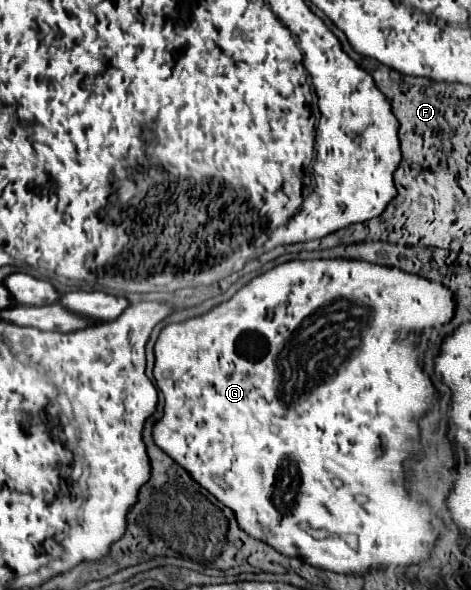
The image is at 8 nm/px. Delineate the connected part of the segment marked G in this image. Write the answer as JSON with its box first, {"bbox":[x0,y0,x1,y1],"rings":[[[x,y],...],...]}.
{"bbox":[153,260,455,574],"rings":[[[293,260],[293,262],[285,262],[285,264],[279,264],[275,266],[273,270],[253,278],[247,286],[243,286],[229,302],[225,304],[219,304],[215,308],[211,308],[207,314],[199,316],[199,318],[191,318],[183,324],[169,324],[167,328],[161,330],[159,334],[159,340],[155,344],[155,370],[153,370],[153,376],[155,376],[155,382],[157,382],[157,388],[165,394],[165,416],[153,426],[153,438],[155,438],[155,444],[167,452],[177,464],[181,464],[203,488],[207,488],[219,502],[223,502],[225,506],[229,506],[231,510],[235,510],[235,516],[237,516],[237,522],[239,526],[255,536],[257,540],[263,540],[267,544],[271,544],[275,550],[279,550],[281,554],[285,556],[299,556],[303,558],[305,562],[317,566],[317,568],[329,568],[333,572],[341,572],[341,574],[367,574],[371,568],[381,568],[381,566],[409,566],[409,564],[419,564],[427,558],[427,552],[431,548],[431,542],[435,540],[435,532],[433,532],[433,526],[429,524],[433,514],[429,510],[427,504],[417,504],[409,498],[409,494],[405,492],[405,488],[399,484],[399,480],[403,478],[403,460],[407,458],[417,458],[417,454],[421,452],[421,444],[417,442],[419,440],[419,428],[415,424],[413,428],[413,422],[415,418],[423,416],[425,412],[433,410],[435,402],[437,402],[437,392],[433,390],[431,382],[427,380],[427,376],[423,374],[421,370],[421,364],[419,364],[419,356],[421,356],[421,346],[419,346],[419,338],[413,336],[415,332],[419,330],[427,330],[427,328],[433,328],[433,326],[441,326],[445,322],[449,322],[455,314],[455,298],[453,298],[453,292],[449,288],[445,288],[443,284],[437,284],[437,282],[429,282],[421,276],[415,276],[415,274],[407,274],[403,270],[397,270],[397,268],[387,268],[387,266],[377,266],[377,264],[367,264],[367,262],[361,262],[361,260]]]}

